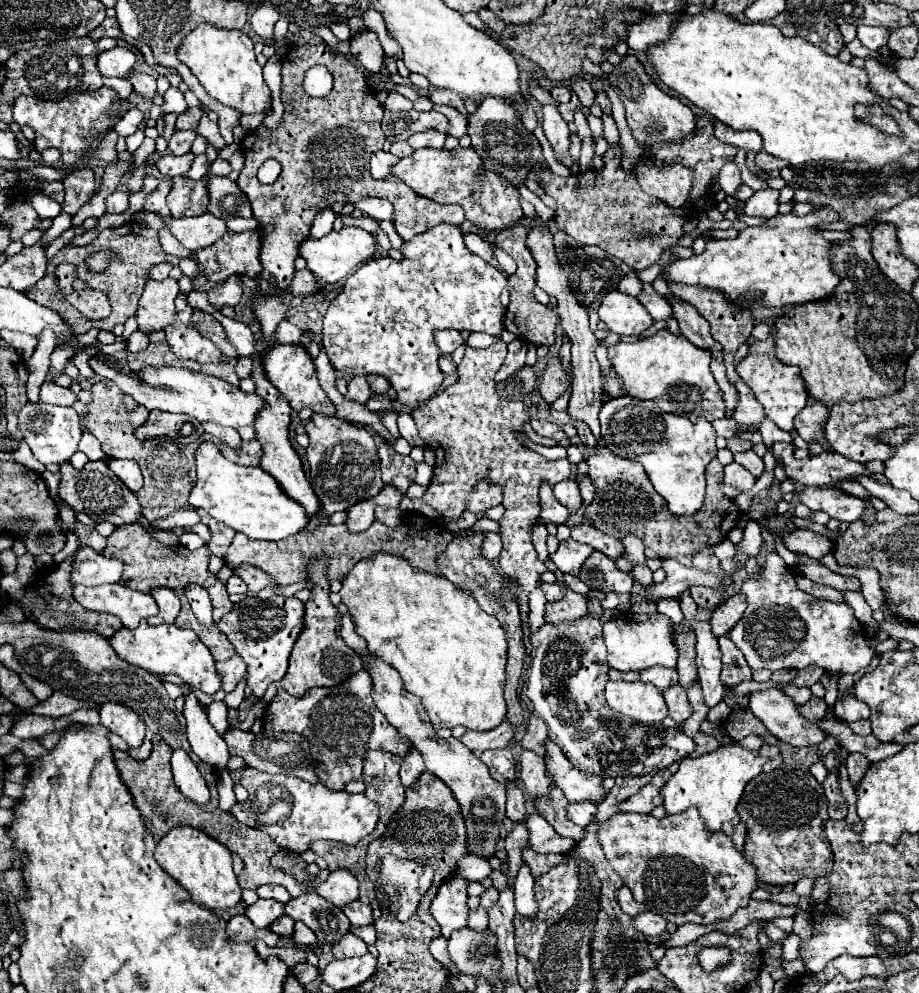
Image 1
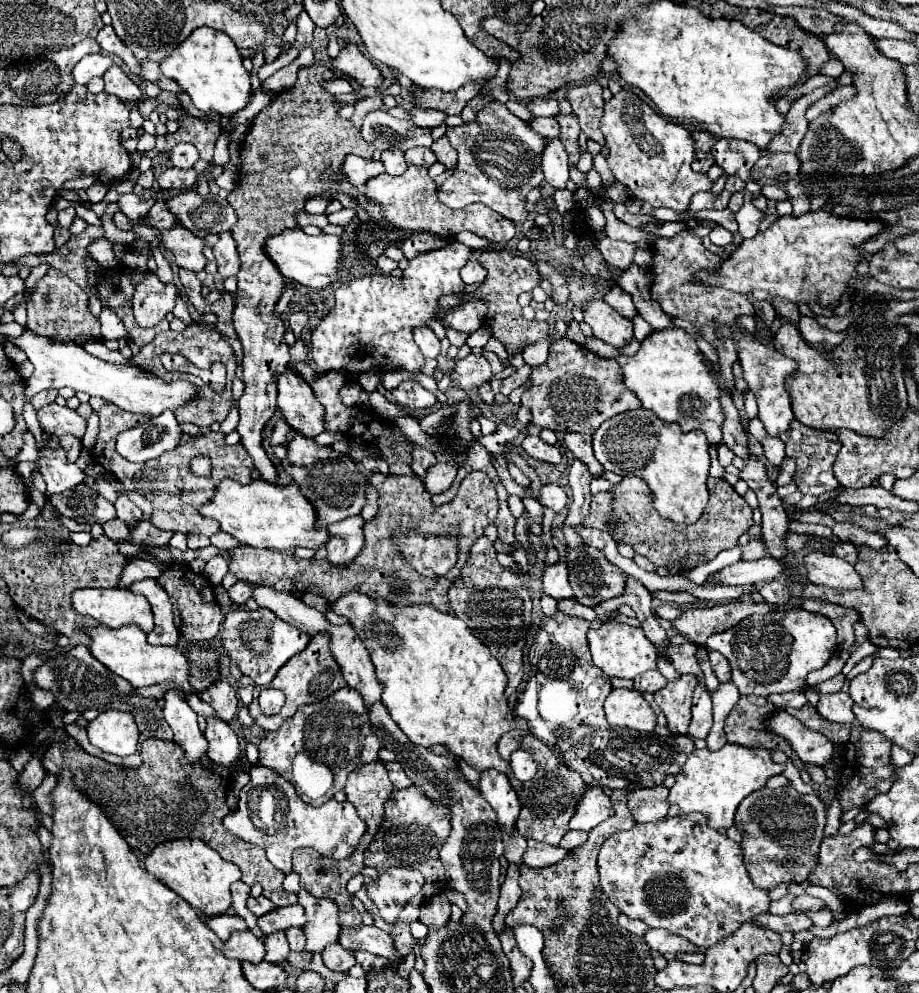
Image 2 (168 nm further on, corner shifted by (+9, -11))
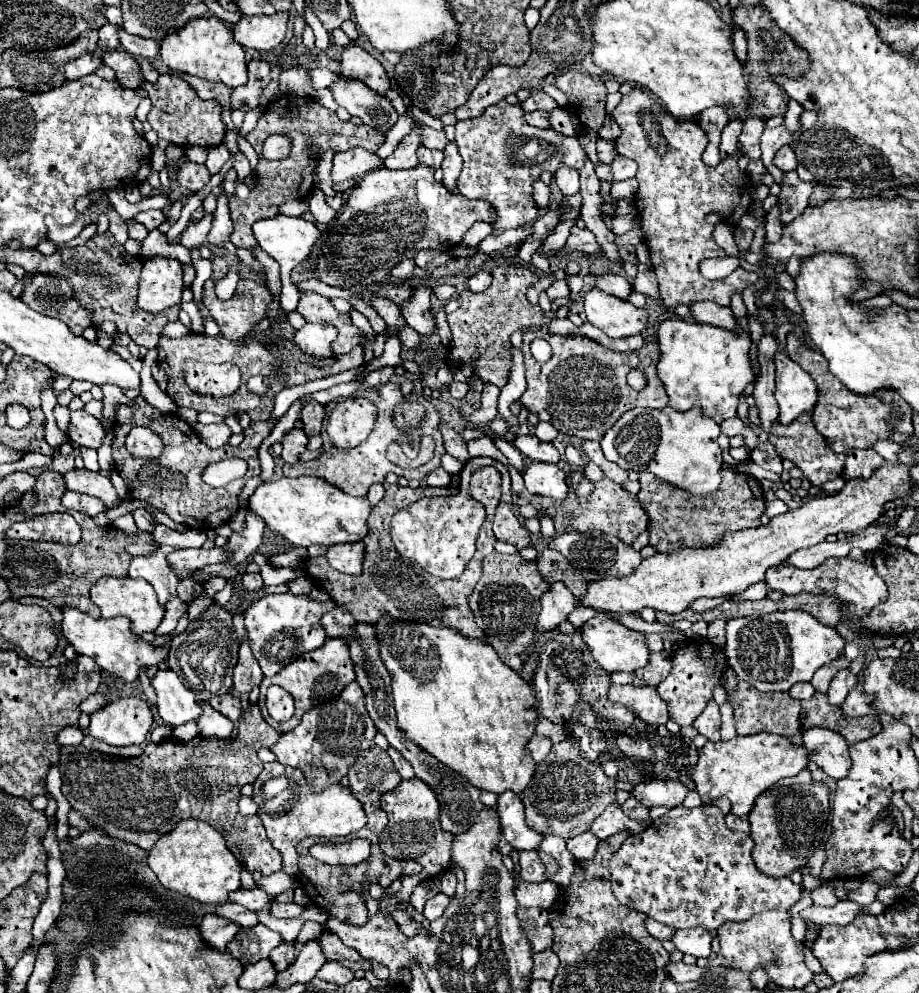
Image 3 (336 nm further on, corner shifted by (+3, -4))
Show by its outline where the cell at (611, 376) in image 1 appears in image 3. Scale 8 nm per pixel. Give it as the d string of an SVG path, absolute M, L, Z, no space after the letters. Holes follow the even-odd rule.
M526 332L522 338L522 354L526 366L526 382L528 388L520 396L520 402L534 414L540 416L542 422L552 424L558 432L576 436L580 440L596 440L604 438L604 432L616 424L616 420L636 408L664 408L668 406L668 394L664 392L664 384L660 384L656 376L656 360L660 358L660 348L656 340L646 340L640 350L614 352L604 348L602 344L578 336L558 336L548 332ZM534 338L544 338L552 346L552 358L544 364L536 362L530 354L530 342ZM630 370L644 370L648 378L648 388L636 392L628 386L626 374Z

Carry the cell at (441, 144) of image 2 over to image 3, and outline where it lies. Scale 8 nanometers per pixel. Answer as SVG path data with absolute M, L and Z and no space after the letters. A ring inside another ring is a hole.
M450 142L446 148L444 148L444 162L442 162L442 170L444 170L444 180L442 184L448 188L448 190L454 190L456 188L456 180L460 176L460 170L462 170L462 158L458 154L458 148L454 142Z

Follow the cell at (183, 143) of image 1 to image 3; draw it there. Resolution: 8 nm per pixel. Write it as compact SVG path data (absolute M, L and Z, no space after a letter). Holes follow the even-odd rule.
M188 146L188 148L186 148L186 158L188 158L190 162L204 164L204 162L206 162L206 156L208 156L208 150L202 148L202 146Z

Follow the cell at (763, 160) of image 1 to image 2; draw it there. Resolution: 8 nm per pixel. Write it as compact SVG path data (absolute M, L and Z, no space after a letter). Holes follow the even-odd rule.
M795 153L765 154L760 157L758 163L752 167L750 177L752 179L776 178L776 175L788 174L796 176L800 169L800 161Z

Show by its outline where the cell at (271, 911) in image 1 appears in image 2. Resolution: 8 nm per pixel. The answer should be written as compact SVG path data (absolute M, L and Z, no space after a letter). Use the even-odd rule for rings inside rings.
M216 915L216 917L210 917L208 923L206 923L222 941L226 941L230 937L232 931L246 931L246 921L240 917L240 915Z

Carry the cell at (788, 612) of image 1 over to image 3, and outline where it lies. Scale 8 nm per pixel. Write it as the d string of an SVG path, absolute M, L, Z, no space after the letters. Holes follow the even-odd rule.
M800 610L772 612L758 618L734 618L726 622L726 656L730 668L740 680L748 680L762 692L788 692L796 682L810 682L814 672L844 654L846 640L830 626L820 624L814 616Z

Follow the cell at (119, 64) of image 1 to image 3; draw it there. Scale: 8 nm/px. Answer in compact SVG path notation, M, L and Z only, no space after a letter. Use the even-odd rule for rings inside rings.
M84 54L84 56L76 58L76 60L70 60L70 62L66 64L66 68L64 68L64 74L66 74L68 80L78 80L78 78L82 78L82 76L92 74L100 64L102 64L102 60L100 60L98 56L94 56L94 54Z

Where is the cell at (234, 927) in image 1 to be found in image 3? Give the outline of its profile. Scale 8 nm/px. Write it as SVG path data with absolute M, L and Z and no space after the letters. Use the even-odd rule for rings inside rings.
M258 924L252 928L240 928L236 938L232 938L228 944L228 952L242 964L254 964L262 958L268 958L270 950L280 944L282 936L278 932L272 932L266 926Z

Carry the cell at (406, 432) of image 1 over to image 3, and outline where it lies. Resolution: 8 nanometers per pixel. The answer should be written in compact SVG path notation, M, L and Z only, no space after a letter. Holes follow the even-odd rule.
M438 468L436 472L432 472L428 478L426 478L426 484L428 486L448 486L452 482L452 476L444 470L444 468Z

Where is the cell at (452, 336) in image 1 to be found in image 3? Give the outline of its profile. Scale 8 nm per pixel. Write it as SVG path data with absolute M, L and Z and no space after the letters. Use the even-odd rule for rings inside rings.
M420 284L412 290L412 296L400 304L400 312L410 328L414 328L420 336L430 336L434 332L434 318L430 314L430 288Z

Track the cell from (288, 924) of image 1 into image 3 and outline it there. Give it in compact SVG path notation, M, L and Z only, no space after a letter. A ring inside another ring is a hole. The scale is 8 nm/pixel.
M282 942L276 950L270 952L270 960L272 960L276 972L284 972L284 968L288 968L292 964L294 956L296 956L294 954L294 946L286 944L286 942Z

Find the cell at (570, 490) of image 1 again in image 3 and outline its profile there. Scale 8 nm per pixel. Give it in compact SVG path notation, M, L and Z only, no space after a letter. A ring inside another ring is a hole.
M532 462L522 470L522 478L528 492L546 496L552 502L562 502L568 496L566 476L558 464Z

